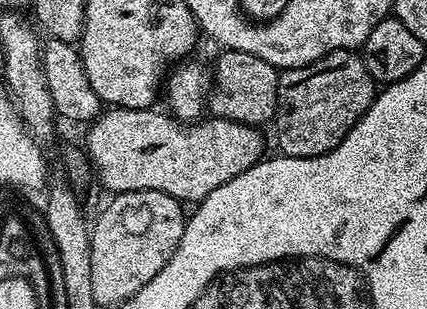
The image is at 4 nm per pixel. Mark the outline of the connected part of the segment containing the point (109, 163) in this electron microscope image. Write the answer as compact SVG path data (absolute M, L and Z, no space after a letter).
M111 107L104 110L94 123L86 128L85 155L107 193L120 191L160 191L180 201L201 201L213 189L233 181L245 169L264 158L263 131L237 121L207 117L202 121L187 122L170 113L162 115L159 109L125 109Z

